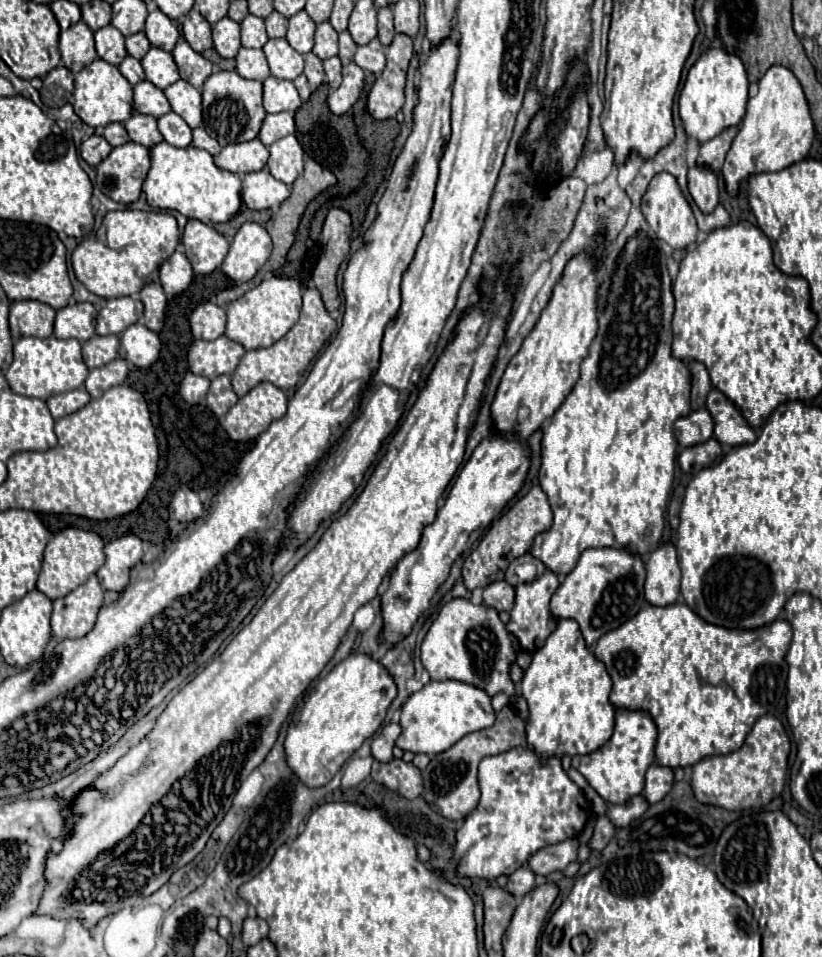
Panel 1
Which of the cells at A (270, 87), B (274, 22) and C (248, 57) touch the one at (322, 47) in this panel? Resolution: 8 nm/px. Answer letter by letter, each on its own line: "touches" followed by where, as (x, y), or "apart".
A: apart
B: apart
C: apart

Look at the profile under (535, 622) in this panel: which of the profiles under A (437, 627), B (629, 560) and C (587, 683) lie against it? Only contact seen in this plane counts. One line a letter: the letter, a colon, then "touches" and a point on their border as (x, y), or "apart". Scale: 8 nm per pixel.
A: touches (507, 630)
B: touches (551, 597)
C: touches (543, 643)

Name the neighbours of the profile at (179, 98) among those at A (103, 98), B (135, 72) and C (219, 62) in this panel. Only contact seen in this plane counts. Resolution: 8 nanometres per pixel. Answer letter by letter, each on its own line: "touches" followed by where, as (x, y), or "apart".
A: apart
B: apart
C: apart

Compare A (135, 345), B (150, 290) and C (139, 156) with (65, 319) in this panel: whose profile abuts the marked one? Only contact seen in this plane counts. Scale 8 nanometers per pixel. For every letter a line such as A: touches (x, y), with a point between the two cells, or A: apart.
A: apart
B: apart
C: apart

